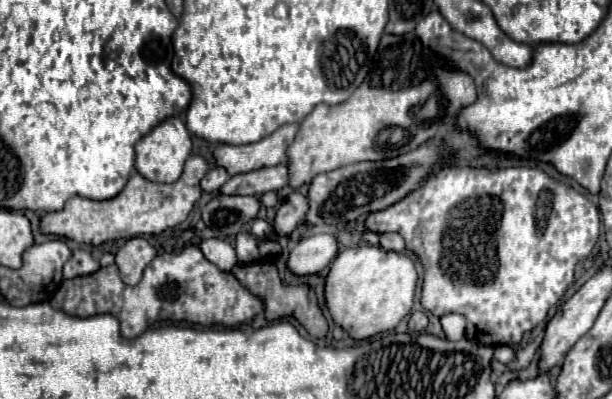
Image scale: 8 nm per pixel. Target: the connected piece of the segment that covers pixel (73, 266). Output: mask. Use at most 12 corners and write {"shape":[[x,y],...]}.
{"shape":[[73,250],[63,278],[93,274],[99,262],[87,250]]}

